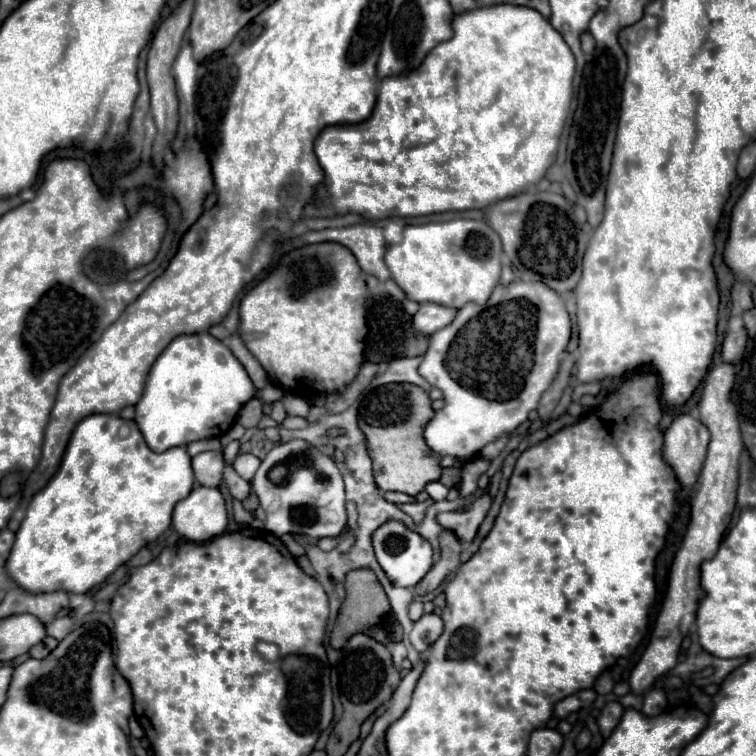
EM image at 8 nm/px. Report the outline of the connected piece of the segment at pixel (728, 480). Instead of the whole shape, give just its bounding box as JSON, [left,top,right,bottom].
[630,362,744,694]

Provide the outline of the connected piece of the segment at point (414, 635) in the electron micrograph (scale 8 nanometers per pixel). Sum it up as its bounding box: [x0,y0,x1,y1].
[410,614,442,654]

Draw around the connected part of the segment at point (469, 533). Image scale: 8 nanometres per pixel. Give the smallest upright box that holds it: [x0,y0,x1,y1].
[436,494,492,542]

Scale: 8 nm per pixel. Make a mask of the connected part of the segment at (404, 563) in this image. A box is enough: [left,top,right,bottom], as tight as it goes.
[372,520,432,588]

